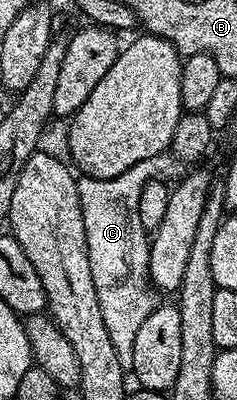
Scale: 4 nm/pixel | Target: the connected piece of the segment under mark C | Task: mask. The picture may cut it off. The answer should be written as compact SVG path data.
M157 154L140 164L132 164L128 172L120 172L115 178L78 178L78 195L84 216L84 232L88 244L88 264L92 264L92 281L96 284L96 297L100 299L100 313L104 316L104 328L112 336L114 347L125 351L136 340L140 324L160 305L159 291L155 290L150 280L148 256L150 238L144 224L140 224L140 192L146 182L155 180L178 180L183 177L184 166L173 154Z

